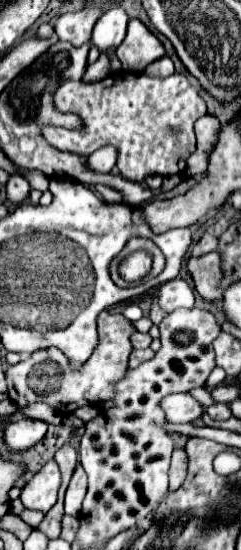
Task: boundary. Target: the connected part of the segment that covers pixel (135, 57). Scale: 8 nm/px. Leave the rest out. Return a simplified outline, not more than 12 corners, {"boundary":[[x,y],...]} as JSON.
{"boundary":[[139,18],[117,48],[125,72],[143,72],[165,56]]}

